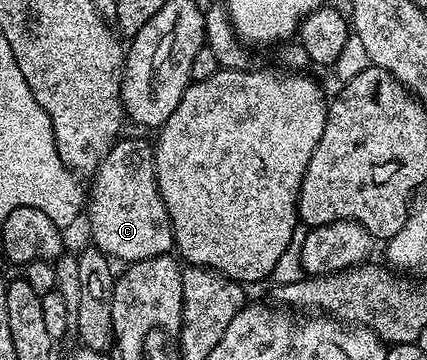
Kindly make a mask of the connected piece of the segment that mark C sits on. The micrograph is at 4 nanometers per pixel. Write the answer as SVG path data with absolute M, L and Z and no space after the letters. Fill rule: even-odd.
M122 137L115 142L114 148L102 158L102 164L98 167L97 171L93 172L92 178L89 180L90 183L90 195L88 191L88 202L84 207L84 219L90 222L90 235L92 238L93 246L97 247L99 251L102 251L111 260L117 261L117 259L123 259L123 264L129 265L134 263L137 259L151 259L157 255L170 255L175 250L174 245L174 229L170 226L170 218L166 212L166 206L164 201L160 197L158 192L158 178L154 172L154 152L151 144L145 143L142 139L126 139Z

